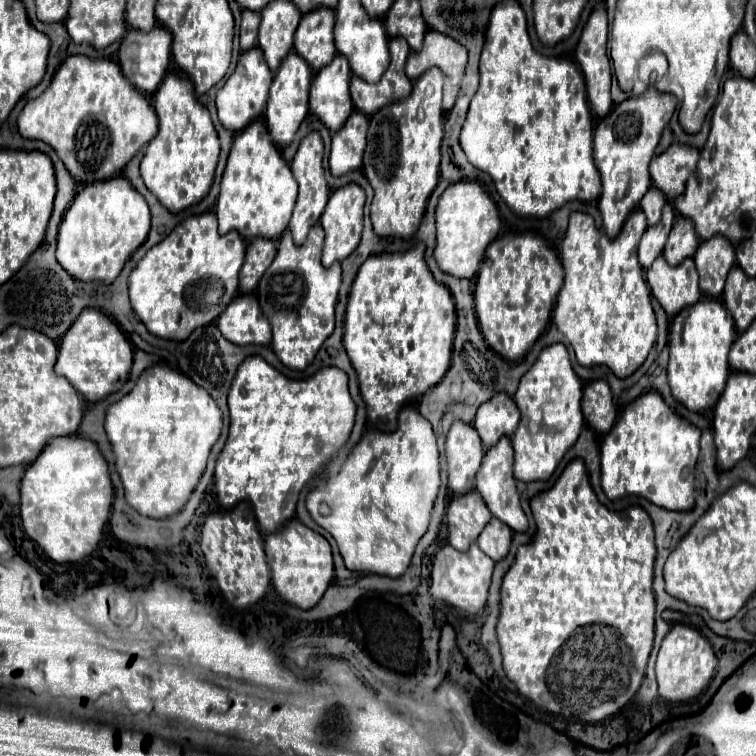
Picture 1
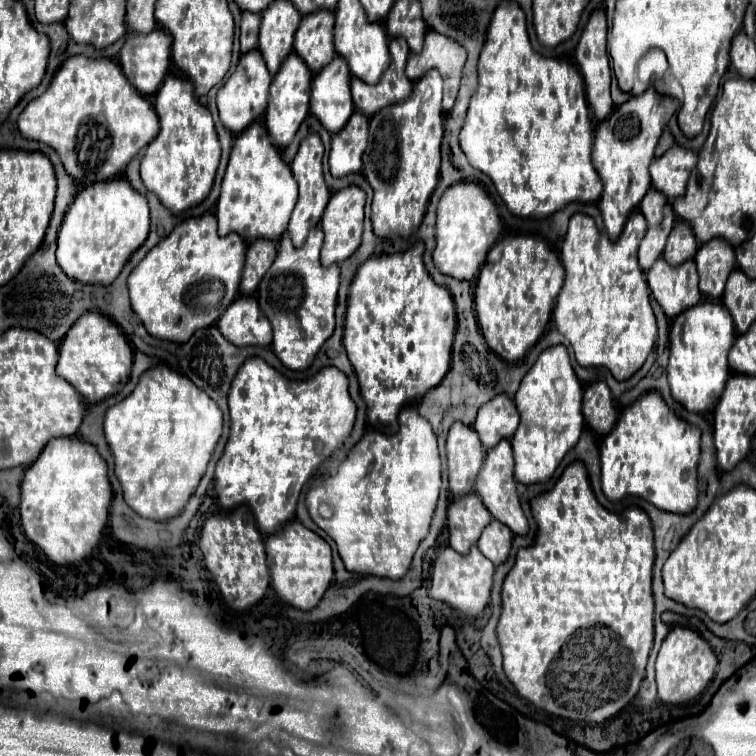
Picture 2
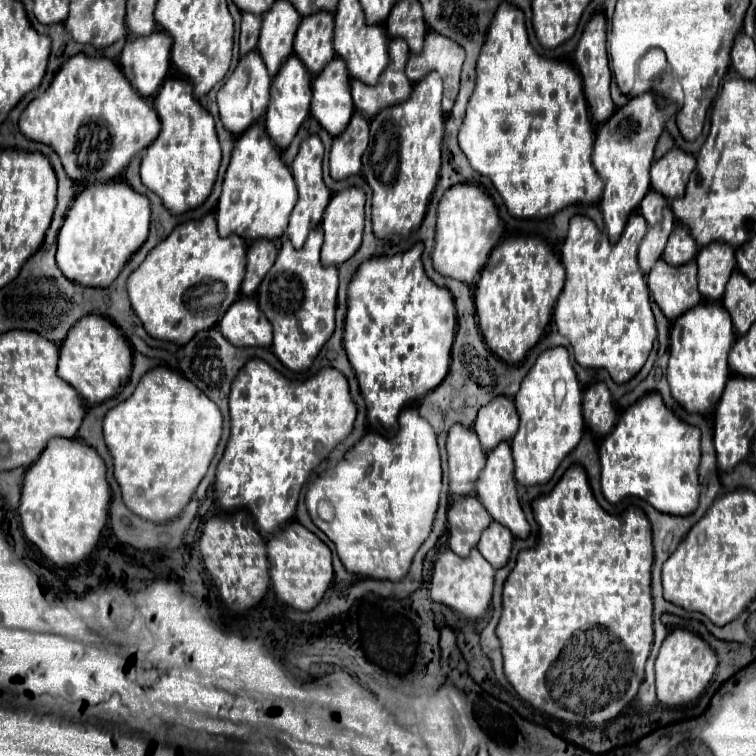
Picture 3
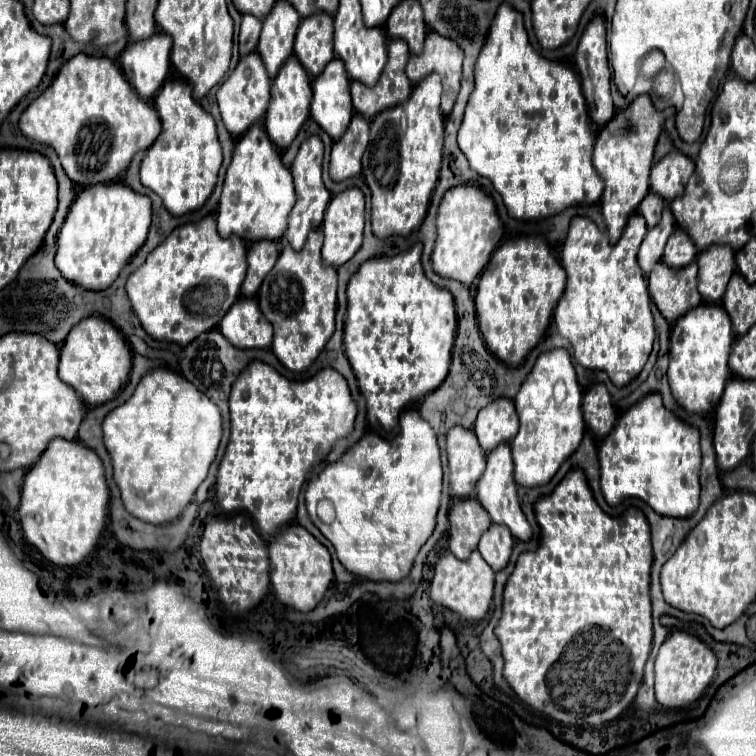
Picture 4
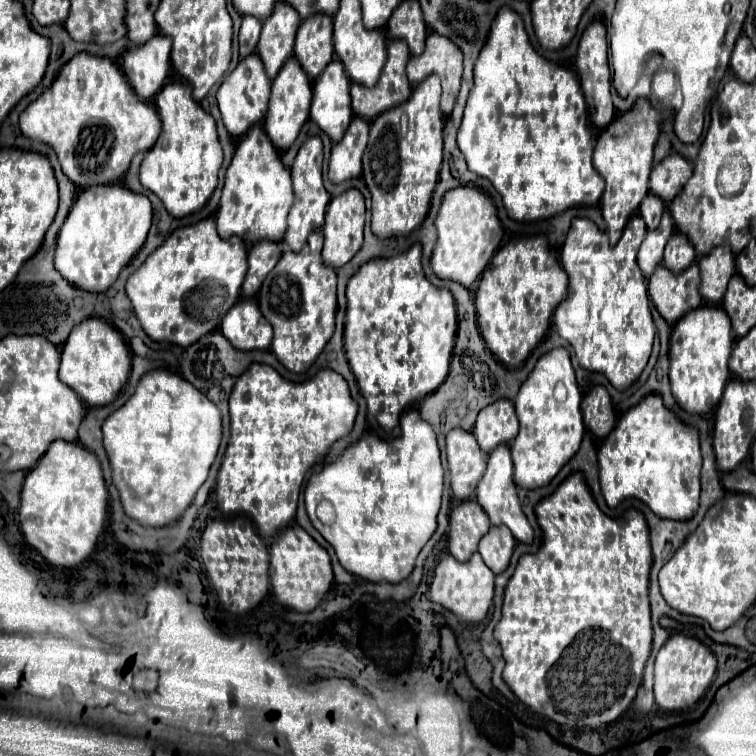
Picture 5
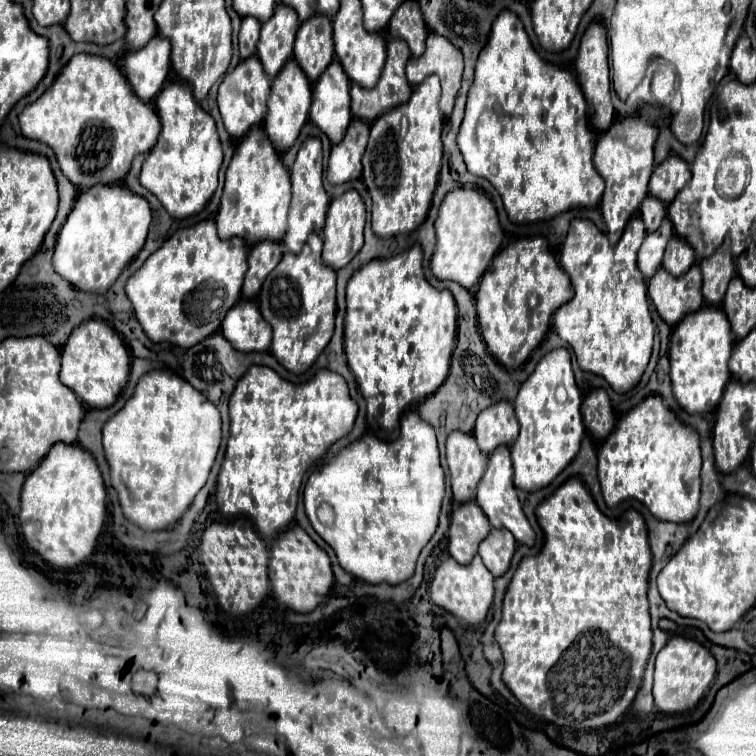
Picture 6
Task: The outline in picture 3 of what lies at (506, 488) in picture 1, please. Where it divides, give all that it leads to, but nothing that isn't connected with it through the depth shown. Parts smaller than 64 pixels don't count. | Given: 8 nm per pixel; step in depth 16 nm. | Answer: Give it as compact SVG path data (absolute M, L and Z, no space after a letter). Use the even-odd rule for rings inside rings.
M504 440L500 442L496 448L492 448L486 454L486 466L482 468L478 480L476 480L476 494L480 496L482 504L486 506L486 510L492 514L492 518L504 526L508 526L512 530L514 536L526 538L530 534L530 526L528 520L520 508L520 500L518 500L518 492L516 492L516 480L512 476L512 448L510 444Z

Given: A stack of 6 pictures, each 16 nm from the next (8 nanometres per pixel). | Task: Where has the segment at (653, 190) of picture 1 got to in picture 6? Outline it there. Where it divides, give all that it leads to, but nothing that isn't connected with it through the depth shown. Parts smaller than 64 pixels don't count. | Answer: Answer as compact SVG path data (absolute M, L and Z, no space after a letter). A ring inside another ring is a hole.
M654 196L644 198L644 202L640 206L640 216L642 216L648 232L654 232L660 226L664 212L666 212L666 204L662 200L656 200Z

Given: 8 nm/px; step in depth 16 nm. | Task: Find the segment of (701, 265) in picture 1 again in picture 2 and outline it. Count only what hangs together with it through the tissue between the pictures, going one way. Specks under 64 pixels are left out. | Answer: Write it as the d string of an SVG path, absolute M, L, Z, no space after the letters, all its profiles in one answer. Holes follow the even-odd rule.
M712 240L712 244L704 244L704 248L698 248L694 262L698 266L700 292L706 298L718 300L722 296L726 278L736 266L734 260L734 248L728 240Z

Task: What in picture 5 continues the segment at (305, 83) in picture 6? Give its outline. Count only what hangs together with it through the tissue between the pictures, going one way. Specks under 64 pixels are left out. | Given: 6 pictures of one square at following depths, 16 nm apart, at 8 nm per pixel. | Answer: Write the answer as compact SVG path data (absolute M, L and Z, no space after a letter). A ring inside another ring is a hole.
M290 58L278 72L278 76L272 82L272 94L270 94L270 102L268 102L268 112L266 112L266 120L264 120L264 128L272 140L272 144L278 150L288 150L288 146L296 140L302 124L308 118L310 112L310 100L312 100L312 84L310 84L310 76L304 72L304 68L300 66L300 62L296 58Z

